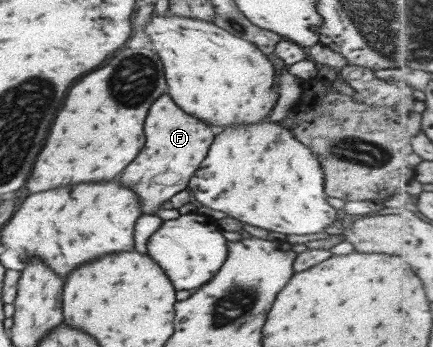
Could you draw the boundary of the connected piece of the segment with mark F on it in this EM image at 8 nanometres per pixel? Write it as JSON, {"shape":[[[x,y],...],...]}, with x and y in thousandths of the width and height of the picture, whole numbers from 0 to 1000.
{"shape":[[[374,271],[346,305],[333,346],[337,409],[314,455],[282,490],[263,524],[300,542],[326,588],[326,617],[360,617],[370,588],[430,542],[434,519],[471,461],[471,444],[494,398],[497,375],[471,349],[450,343],[404,305],[402,291]]]}

